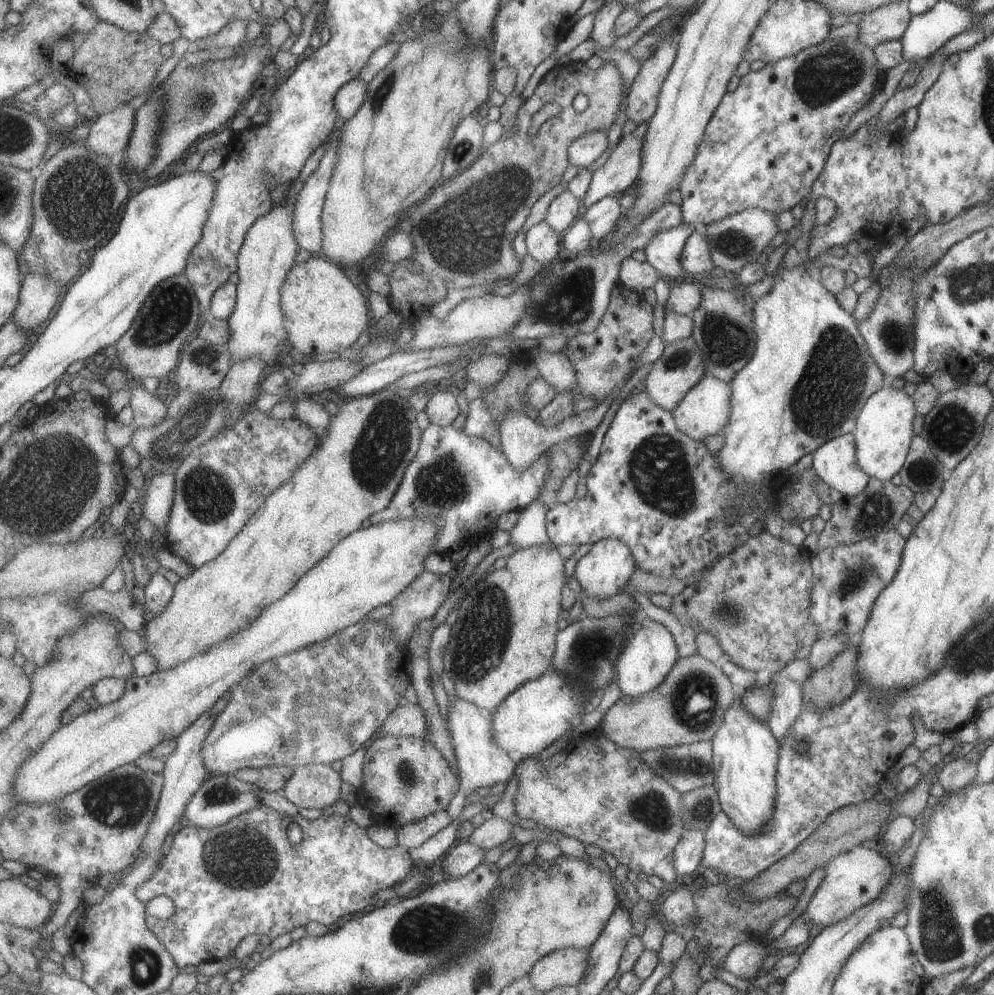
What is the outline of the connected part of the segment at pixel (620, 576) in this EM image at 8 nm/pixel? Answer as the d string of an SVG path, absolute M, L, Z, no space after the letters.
M602 539L594 543L589 553L577 563L576 575L583 591L602 600L624 593L636 570L637 563L628 545L616 539Z

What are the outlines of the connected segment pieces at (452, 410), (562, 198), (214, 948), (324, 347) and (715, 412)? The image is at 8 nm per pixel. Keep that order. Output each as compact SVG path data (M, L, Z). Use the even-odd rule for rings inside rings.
M440 386L433 391L426 412L432 424L447 427L460 418L462 407L456 394Z
M568 188L551 203L546 220L564 235L583 215L583 204L583 200Z
M264 804L253 811L241 814L236 818L233 818L230 822L218 825L214 828L200 828L196 825L188 825L183 828L176 836L172 845L172 849L168 855L161 860L161 865L157 868L154 876L147 880L142 886L139 886L137 895L142 902L150 902L153 898L162 895L168 895L176 902L177 911L176 914L169 919L149 919L149 925L153 931L160 937L162 942L170 949L170 952L174 955L177 963L181 968L186 966L197 966L202 962L210 962L214 960L226 960L234 957L238 946L242 944L242 940L246 940L250 934L266 934L270 938L275 939L282 934L288 934L288 932L294 932L296 928L300 926L306 926L310 922L318 921L330 929L338 927L341 923L349 918L358 916L366 910L368 904L372 904L372 898L380 892L380 890L386 890L386 888L392 888L398 884L403 884L406 879L416 870L415 860L412 859L412 854L408 852L407 848L404 848L401 844L394 848L384 848L380 846L370 835L369 830L355 823L354 820L350 820L350 817L342 817L338 814L329 816L322 815L318 820L311 821L304 818L302 815L286 816L279 810L272 808L268 804ZM292 822L296 822L302 830L304 830L304 841L294 846L290 842L290 836L288 836L288 830L292 826Z
M317 254L305 263L298 263L286 281L283 293L287 327L300 355L326 353L340 357L369 329L369 299L344 268L328 256Z
M712 375L706 376L690 392L683 396L680 404L672 411L676 426L692 440L706 440L708 436L722 434L731 413L731 384Z

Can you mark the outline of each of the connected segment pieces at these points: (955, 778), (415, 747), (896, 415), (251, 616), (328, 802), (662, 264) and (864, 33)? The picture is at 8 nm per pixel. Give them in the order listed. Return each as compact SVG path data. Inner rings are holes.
M958 757L947 760L938 770L935 778L946 790L956 793L964 787L968 787L978 774L978 765L970 759Z
M379 735L369 745L363 787L372 802L370 808L374 820L401 829L407 824L424 820L438 811L448 810L452 800L460 792L460 777L454 772L444 753L432 741L424 737Z
M882 387L863 404L855 428L856 456L859 467L871 478L890 480L899 472L908 454L913 436L912 422L917 415L914 399L904 389Z
M388 388L379 393L361 397L360 399L351 399L345 401L343 411L333 416L333 423L330 429L330 434L327 437L322 437L321 444L310 457L310 460L303 464L298 470L294 478L286 483L282 488L266 499L265 506L253 516L253 519L247 524L247 527L233 543L228 547L228 550L219 556L216 560L205 564L203 567L197 568L189 577L181 579L177 585L175 597L172 599L170 606L159 615L152 615L145 632L146 638L146 652L153 655L158 664L158 671L169 671L170 669L180 667L181 664L188 663L189 660L205 655L209 650L217 647L225 640L232 639L242 631L249 629L257 619L260 619L265 614L265 610L271 606L272 603L277 603L282 600L290 591L297 587L297 584L321 563L330 553L347 537L360 530L364 526L366 520L377 515L379 512L385 511L391 506L393 498L397 495L401 484L405 481L406 473L410 465L414 462L418 451L421 450L423 443L423 432L420 428L420 420L418 420L418 413L410 402L408 397L401 396L402 389Z
M316 763L297 769L283 793L301 809L323 810L340 802L342 786L344 780L340 766Z
M682 223L676 228L659 232L650 241L650 244L643 248L647 256L647 262L666 281L673 283L686 278L685 270L681 263L681 256L688 237L694 231L694 227Z
M891 2L872 12L865 13L860 22L859 36L867 47L887 40L901 40L908 28L911 12L908 2Z

